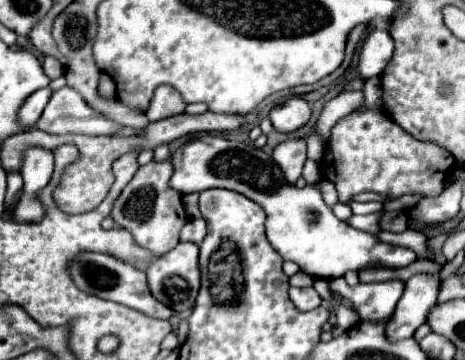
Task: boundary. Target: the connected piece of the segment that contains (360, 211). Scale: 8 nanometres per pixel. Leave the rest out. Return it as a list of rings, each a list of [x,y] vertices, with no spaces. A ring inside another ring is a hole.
[[[352,201],[350,207],[352,207],[352,213],[356,213],[356,215],[368,215],[368,213],[382,211],[382,203],[358,203],[358,201]]]

